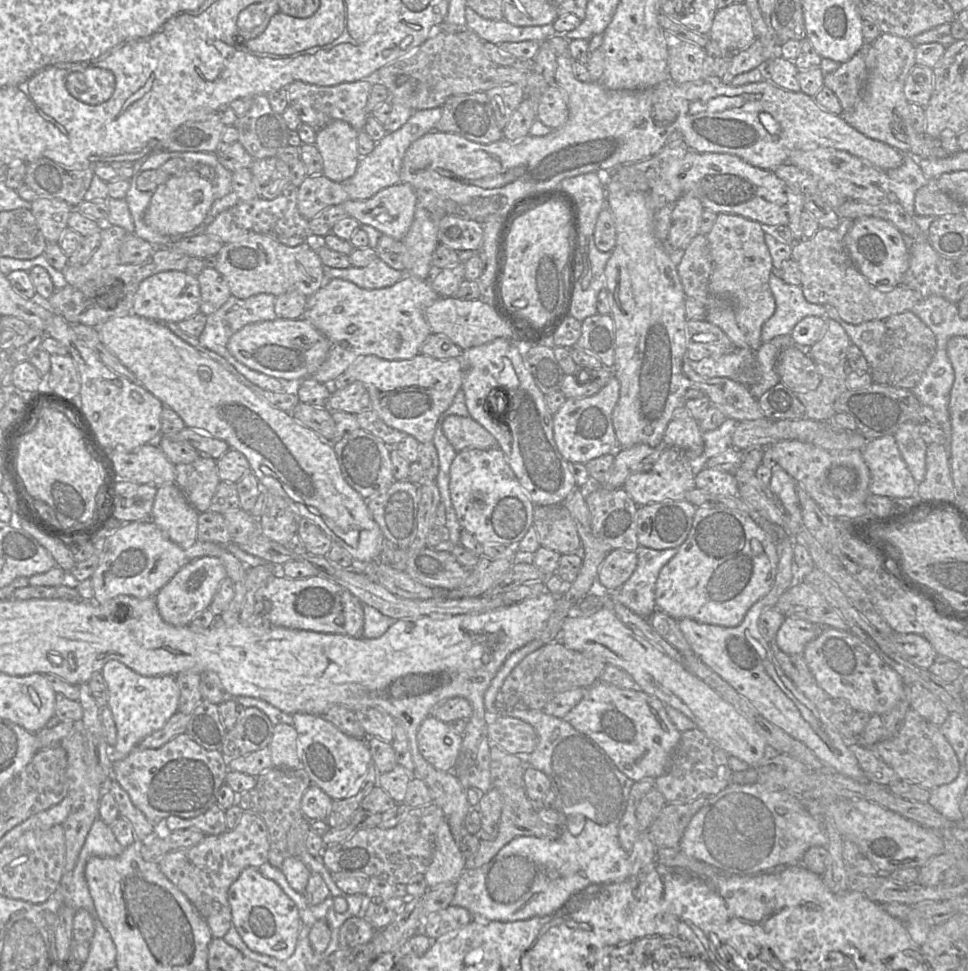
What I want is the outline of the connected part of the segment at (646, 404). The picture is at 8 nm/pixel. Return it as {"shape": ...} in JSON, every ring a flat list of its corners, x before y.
{"shape":[[606,178,605,193,606,207,612,214,616,230,616,243,610,252,604,274,605,289,609,293,611,305,610,316,615,326,615,363,613,367,607,368,613,369,620,385,619,398,612,411,613,428,620,448,637,444,651,447,660,445,674,411,684,405,685,394,689,389,702,391,711,405,737,422,765,418,749,385,726,377,705,378,690,367,691,360,687,357,686,296,670,253,655,236,653,219,656,211,648,205,647,196,625,188,618,181,607,181]]}

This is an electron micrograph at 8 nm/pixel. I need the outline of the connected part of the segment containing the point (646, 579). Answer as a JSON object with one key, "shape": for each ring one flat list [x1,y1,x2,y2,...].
{"shape":[[639,545,635,551,638,561,634,572,620,589,612,591,616,594,616,601,644,619,649,617,655,611,654,591,659,572,674,557,676,552,676,548,654,550]]}

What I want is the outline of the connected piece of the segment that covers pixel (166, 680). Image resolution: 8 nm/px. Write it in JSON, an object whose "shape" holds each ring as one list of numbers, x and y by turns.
{"shape":[[117,660,106,662,100,673,107,684,107,707,111,710,117,729,116,743,110,747,110,757,114,762,125,758,144,738,165,725,178,711,180,692,175,677,142,676]]}

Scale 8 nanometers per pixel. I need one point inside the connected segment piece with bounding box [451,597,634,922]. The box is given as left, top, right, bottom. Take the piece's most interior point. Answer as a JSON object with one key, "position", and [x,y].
{"position":[530,877]}

